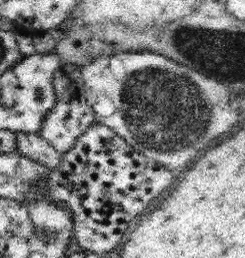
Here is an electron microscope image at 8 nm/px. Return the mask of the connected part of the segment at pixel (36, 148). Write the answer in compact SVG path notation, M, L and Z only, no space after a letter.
M16 134L17 152L23 157L39 163L49 172L57 172L64 161L64 154L55 150L40 134Z

